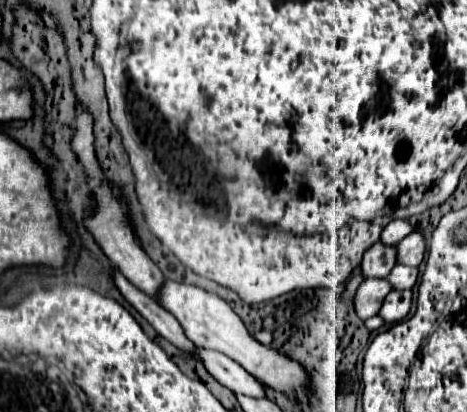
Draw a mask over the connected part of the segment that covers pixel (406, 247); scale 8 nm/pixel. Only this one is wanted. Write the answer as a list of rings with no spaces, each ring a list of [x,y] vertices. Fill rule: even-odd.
[[[413,232],[409,234],[405,240],[401,240],[401,244],[397,244],[397,260],[401,264],[409,264],[409,266],[419,266],[423,262],[423,254],[425,254],[425,238],[421,232]]]

